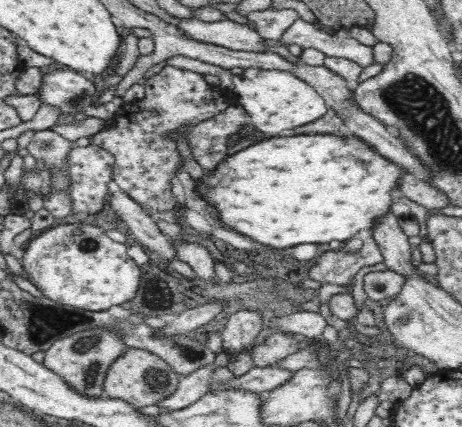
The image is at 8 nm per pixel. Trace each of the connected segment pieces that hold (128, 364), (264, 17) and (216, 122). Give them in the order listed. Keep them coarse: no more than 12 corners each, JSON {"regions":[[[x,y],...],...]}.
{"regions":[[[128,348],[110,366],[104,395],[137,409],[176,392],[162,358]],[[296,10],[248,12],[263,39],[278,40],[301,16]],[[235,105],[185,130],[193,157],[214,172],[250,126]]]}

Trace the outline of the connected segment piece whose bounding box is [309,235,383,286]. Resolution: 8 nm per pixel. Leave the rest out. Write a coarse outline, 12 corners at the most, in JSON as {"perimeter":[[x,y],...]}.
{"perimeter":[[366,236],[355,251],[326,249],[310,278],[341,286],[363,266],[383,262]]}

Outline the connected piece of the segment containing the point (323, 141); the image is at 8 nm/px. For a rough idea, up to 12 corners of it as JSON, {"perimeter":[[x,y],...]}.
{"perimeter":[[344,130],[286,133],[202,186],[280,248],[347,241],[404,172]]}

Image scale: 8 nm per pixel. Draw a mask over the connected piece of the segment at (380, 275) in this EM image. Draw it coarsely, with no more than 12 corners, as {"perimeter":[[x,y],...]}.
{"perimeter":[[393,270],[364,275],[364,292],[372,300],[394,298],[404,279]]}

